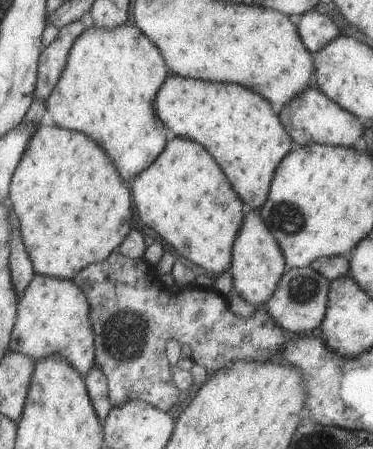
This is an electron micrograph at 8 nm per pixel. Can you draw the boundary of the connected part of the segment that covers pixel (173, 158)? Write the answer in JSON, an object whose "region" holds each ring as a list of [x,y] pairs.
{"region":[[[170,134],[156,161],[152,161],[140,175],[132,178],[129,192],[141,223],[154,229],[180,257],[182,255],[184,259],[210,273],[219,274],[229,269],[232,242],[243,220],[243,201],[232,191],[220,167],[202,145],[196,145],[195,141],[188,138]]]}

